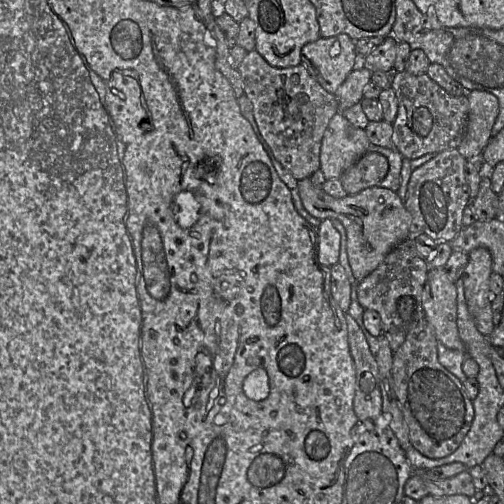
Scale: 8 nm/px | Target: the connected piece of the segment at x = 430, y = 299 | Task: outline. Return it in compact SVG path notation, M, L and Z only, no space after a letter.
M444 267L429 269L422 293L422 303L425 318L430 323L438 342L447 348L465 351L465 345L460 338L457 326L457 289Z

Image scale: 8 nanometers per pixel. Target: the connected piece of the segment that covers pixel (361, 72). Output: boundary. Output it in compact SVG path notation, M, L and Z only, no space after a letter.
M356 52L355 68L335 93L339 112L361 102L364 89L371 81L371 75L372 72L364 67L364 57L359 57Z

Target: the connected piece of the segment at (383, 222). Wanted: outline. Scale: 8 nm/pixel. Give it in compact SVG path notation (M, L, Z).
M305 178L298 181L298 191L302 205L309 214L319 220L338 219L346 229L348 261L357 282L372 273L399 243L412 237L409 229L412 216L397 192L390 189L373 186L355 195L337 199L325 193L323 189L316 188L310 178Z

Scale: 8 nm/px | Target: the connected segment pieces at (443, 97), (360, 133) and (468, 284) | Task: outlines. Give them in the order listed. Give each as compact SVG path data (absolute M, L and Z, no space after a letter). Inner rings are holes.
M393 72L391 87L398 102L393 122L393 145L403 158L414 160L429 153L457 149L466 131L469 101L466 96L451 96L427 74Z
M341 113L335 114L321 145L320 170L325 179L339 179L367 152L369 144L364 129L353 126Z
M483 247L473 249L468 258L467 266L461 275L465 299L477 329L488 339L495 328L490 291L493 259L490 251Z

